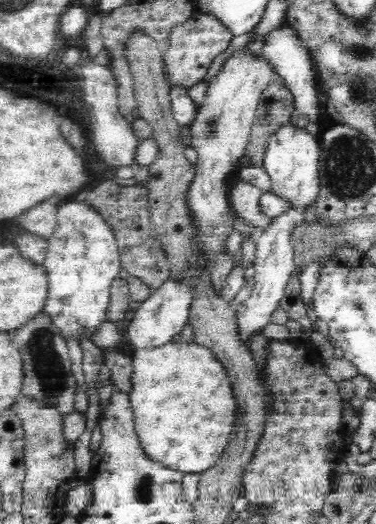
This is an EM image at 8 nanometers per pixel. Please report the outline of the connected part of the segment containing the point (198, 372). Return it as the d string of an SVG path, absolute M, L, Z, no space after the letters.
M171 342L153 349L137 349L132 359L129 404L141 449L153 461L181 473L201 473L220 460L233 429L233 393L225 368L205 346Z

